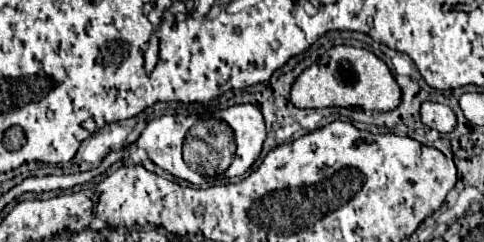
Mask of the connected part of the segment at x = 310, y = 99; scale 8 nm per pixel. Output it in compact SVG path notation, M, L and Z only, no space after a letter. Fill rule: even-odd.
M338 45L326 51L318 63L308 67L292 85L292 103L302 109L358 107L364 111L392 111L402 103L402 91L388 65L366 49Z

